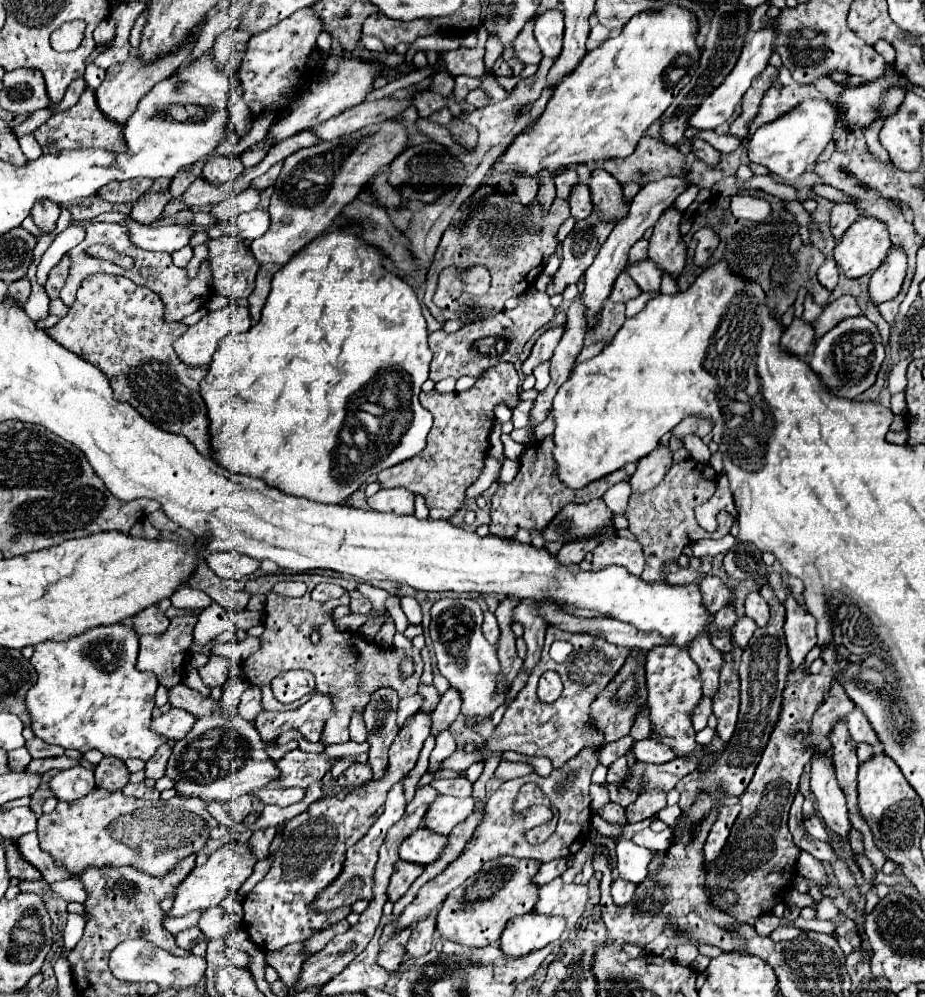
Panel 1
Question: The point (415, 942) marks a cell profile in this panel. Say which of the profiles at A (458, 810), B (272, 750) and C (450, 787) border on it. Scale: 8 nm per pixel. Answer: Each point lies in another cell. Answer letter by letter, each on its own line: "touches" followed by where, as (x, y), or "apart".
A: apart
B: apart
C: apart

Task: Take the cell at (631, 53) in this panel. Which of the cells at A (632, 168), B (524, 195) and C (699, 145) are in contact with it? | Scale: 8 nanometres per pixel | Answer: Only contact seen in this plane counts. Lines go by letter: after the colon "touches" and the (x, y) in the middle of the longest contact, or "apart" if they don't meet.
A: touches (625, 156)
B: touches (520, 173)
C: apart

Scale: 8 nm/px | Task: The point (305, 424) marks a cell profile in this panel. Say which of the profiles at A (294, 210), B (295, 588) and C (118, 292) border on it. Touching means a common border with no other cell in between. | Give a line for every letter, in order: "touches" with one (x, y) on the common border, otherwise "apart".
A: touches (303, 246)
B: apart
C: touches (207, 412)

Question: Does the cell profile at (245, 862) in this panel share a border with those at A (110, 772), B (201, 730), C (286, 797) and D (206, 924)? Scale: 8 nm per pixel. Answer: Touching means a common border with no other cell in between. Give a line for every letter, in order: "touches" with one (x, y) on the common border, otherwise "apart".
A: apart
B: apart
C: apart
D: touches (211, 906)

